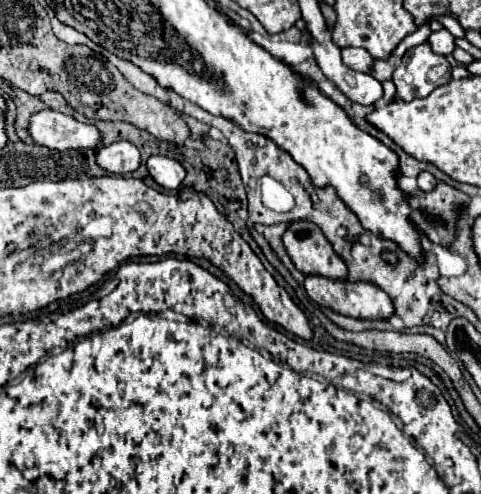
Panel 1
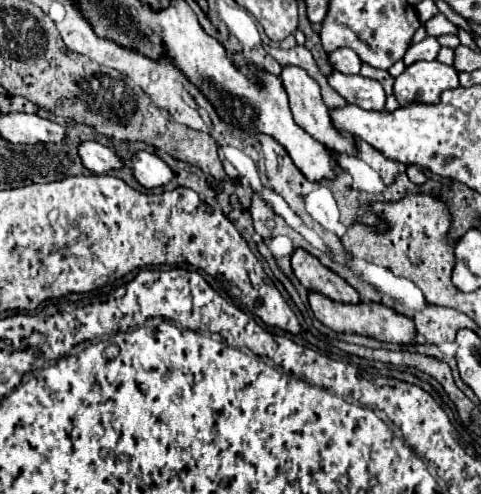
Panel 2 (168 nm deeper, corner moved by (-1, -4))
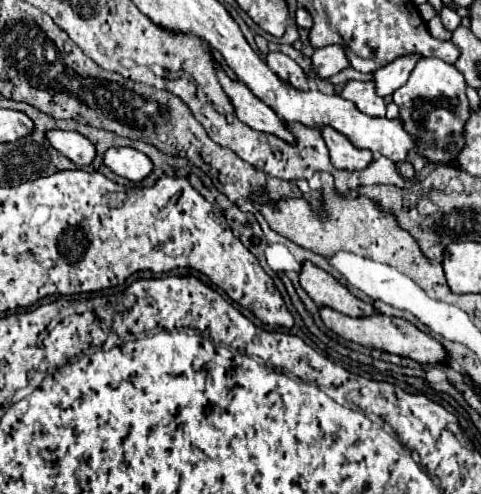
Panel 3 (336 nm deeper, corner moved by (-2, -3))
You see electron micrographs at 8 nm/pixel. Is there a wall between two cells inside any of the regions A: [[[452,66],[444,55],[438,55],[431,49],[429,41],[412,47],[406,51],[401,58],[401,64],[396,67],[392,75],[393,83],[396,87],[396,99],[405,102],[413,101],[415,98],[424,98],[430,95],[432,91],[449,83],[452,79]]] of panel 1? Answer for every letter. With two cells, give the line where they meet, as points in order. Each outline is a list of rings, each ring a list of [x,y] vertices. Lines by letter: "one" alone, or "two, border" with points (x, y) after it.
A: one

